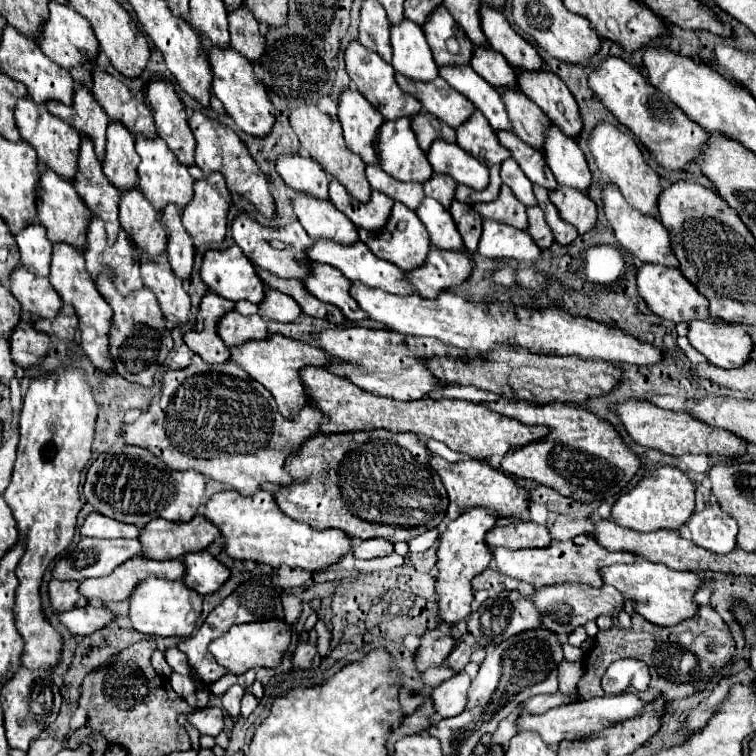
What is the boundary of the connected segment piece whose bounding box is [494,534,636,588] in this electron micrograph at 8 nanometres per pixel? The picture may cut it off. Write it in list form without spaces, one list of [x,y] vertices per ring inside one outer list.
[[[576,536],[566,542],[550,542],[548,548],[540,550],[506,550],[506,548],[496,548],[494,550],[494,560],[498,564],[498,570],[510,578],[518,578],[528,582],[534,588],[544,588],[544,586],[556,586],[564,582],[582,582],[588,586],[602,586],[600,570],[612,564],[634,564],[636,554],[634,552],[610,552],[602,548],[592,536]]]

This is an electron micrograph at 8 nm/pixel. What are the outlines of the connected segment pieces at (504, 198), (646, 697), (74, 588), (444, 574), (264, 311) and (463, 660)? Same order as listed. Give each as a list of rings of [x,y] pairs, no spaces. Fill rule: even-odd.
[[[502,186],[500,196],[494,202],[474,204],[472,208],[486,220],[496,220],[496,222],[508,224],[508,226],[518,228],[518,230],[528,228],[526,206],[522,206],[522,202],[518,202],[518,198],[514,198],[514,194],[508,186]]]
[[[700,606],[694,618],[688,618],[672,628],[660,628],[646,622],[640,614],[632,616],[632,628],[624,630],[620,626],[612,626],[606,632],[598,632],[596,644],[590,652],[584,654],[584,676],[578,682],[580,698],[596,698],[606,696],[600,686],[600,678],[604,676],[606,668],[614,660],[622,658],[636,658],[648,664],[652,682],[646,692],[638,696],[644,702],[654,700],[658,694],[664,694],[668,702],[676,698],[686,698],[696,692],[702,692],[710,678],[724,666],[730,664],[734,656],[734,638],[726,626],[726,622],[712,610],[712,606]],[[590,654],[590,660],[588,660]]]
[[[52,580],[48,586],[50,592],[50,602],[56,612],[66,612],[74,610],[80,606],[86,606],[86,598],[82,598],[78,590],[80,582],[62,582],[62,580]]]
[[[470,508],[460,518],[448,522],[444,534],[440,534],[440,546],[438,546],[438,576],[436,576],[436,592],[438,592],[438,618],[446,624],[458,624],[464,620],[472,608],[474,590],[472,580],[480,572],[484,572],[492,560],[492,554],[484,542],[484,536],[490,528],[494,528],[496,516],[490,510],[484,508]]]
[[[268,290],[266,298],[262,304],[250,304],[246,300],[236,302],[236,310],[242,316],[250,316],[250,314],[258,314],[260,318],[264,318],[264,322],[282,322],[282,324],[292,324],[298,320],[300,316],[300,306],[294,302],[294,298],[278,292],[278,290]]]
[[[460,642],[452,652],[450,656],[444,660],[454,672],[462,672],[464,666],[470,662],[470,644],[468,642]]]

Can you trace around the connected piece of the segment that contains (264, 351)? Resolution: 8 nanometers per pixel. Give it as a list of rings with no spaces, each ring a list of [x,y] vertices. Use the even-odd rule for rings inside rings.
[[[280,334],[268,336],[268,340],[240,344],[236,348],[230,348],[230,352],[232,352],[230,360],[242,366],[254,380],[258,380],[276,398],[278,410],[284,418],[294,418],[294,414],[298,414],[298,410],[302,410],[302,406],[310,402],[310,396],[300,378],[300,370],[306,366],[326,366],[326,368],[334,366],[334,358],[330,358],[330,354],[326,354],[318,346],[292,340]]]

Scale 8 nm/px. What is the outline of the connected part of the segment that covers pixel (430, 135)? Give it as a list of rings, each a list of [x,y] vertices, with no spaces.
[[[420,112],[412,118],[412,130],[416,132],[418,144],[424,152],[428,152],[428,148],[434,140],[444,138],[444,132],[442,132],[444,128],[446,128],[446,124],[442,124],[438,118],[434,118],[428,112]]]

